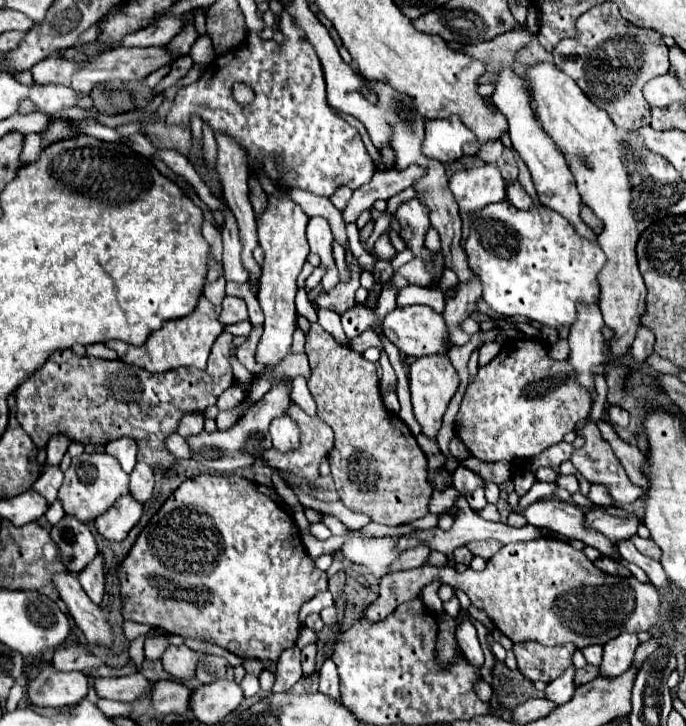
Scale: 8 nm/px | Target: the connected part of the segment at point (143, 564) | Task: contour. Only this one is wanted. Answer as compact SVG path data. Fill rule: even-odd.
M201 474L197 478L185 480L163 502L163 506L155 512L155 516L149 520L149 524L137 536L137 540L131 546L125 560L117 566L117 582L119 582L121 602L123 602L123 618L139 622L139 624L147 624L165 634L177 634L181 638L199 638L199 640L217 644L243 660L255 658L255 660L277 662L281 652L287 648L293 648L297 642L297 636L301 630L301 622L299 622L301 606L307 600L311 600L317 592L327 590L327 574L323 570L319 570L313 564L313 560L309 558L309 554L301 542L299 528L293 522L293 518L281 506L277 506L275 502L269 502L269 498L261 498L261 494L245 494L245 482L249 482L249 480L239 478L235 474Z

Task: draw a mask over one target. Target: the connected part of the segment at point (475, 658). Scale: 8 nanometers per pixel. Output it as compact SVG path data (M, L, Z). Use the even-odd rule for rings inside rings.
M463 620L463 624L459 626L459 630L455 632L457 634L457 642L459 642L459 648L463 652L463 656L477 668L483 666L483 650L479 646L479 640L477 640L477 630L475 626L469 622L469 620Z

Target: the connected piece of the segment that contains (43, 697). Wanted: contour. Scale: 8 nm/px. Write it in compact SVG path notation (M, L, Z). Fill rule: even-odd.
M53 662L39 664L37 676L27 684L27 698L35 706L65 708L87 696L89 676L83 672L59 672Z

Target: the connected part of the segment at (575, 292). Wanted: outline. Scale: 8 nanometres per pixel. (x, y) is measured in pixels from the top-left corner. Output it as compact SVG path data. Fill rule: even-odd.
M507 200L487 204L485 208L475 212L469 224L465 254L469 258L469 268L479 276L483 284L483 300L499 314L527 316L543 326L561 328L563 324L573 324L577 302L599 302L597 272L605 264L603 250L597 242L589 242L577 236L573 226L569 226L569 222L551 208L535 206L527 212L521 212Z

